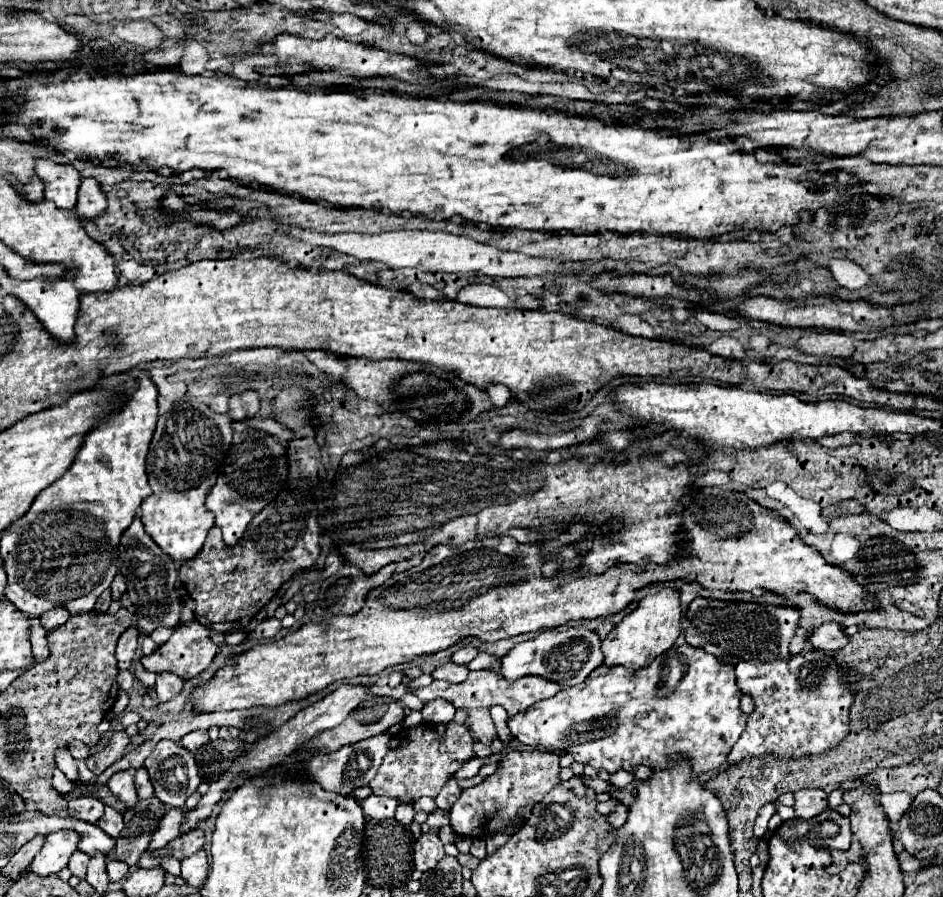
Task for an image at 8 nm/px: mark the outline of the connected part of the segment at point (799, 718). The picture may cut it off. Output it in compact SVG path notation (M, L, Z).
M695 598L687 610L685 616L685 638L687 644L695 646L695 648L703 648L707 654L717 656L723 662L729 662L731 666L735 666L737 672L737 684L741 688L743 694L749 694L755 700L755 712L747 718L747 728L743 732L743 736L737 740L737 744L733 746L731 754L727 756L727 760L731 764L741 762L745 756L761 756L761 754L775 754L775 756L793 756L793 758L801 758L807 754L821 754L825 750L831 750L835 746L841 744L841 740L847 736L849 732L849 706L853 702L853 690L851 690L851 680L847 680L847 674L843 674L843 670L835 664L833 658L829 658L825 652L821 650L809 650L803 652L799 656L791 656L789 654L789 642L795 636L797 630L797 622L799 622L799 610L797 608L777 608L777 606L761 606L761 604L745 604L745 602L719 602L719 600L705 600L705 598Z

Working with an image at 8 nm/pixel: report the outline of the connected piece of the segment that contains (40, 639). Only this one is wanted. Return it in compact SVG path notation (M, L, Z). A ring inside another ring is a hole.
M33 624L31 628L31 642L33 642L33 656L39 658L39 662L49 658L49 648L47 648L47 636L45 630L39 628L39 624Z

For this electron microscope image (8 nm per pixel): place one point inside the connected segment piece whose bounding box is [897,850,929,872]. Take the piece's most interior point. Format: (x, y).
(908, 863)

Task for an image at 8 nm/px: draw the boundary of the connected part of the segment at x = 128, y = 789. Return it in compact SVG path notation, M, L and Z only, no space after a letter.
M117 772L111 776L109 780L109 790L127 806L135 806L137 804L137 792L135 792L135 784L133 784L133 774L131 772Z

